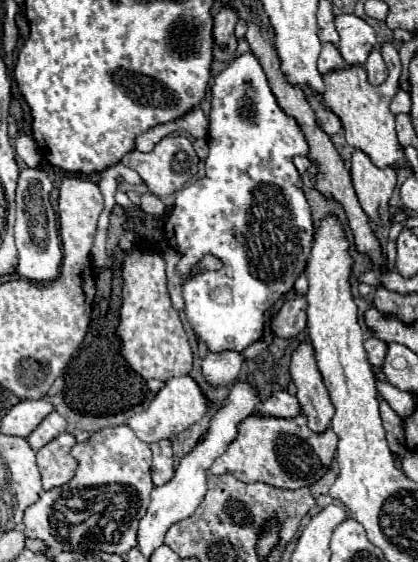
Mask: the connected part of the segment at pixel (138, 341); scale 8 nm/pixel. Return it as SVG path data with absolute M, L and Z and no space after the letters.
M142 249L126 253L122 267L124 301L120 307L120 325L118 325L118 335L122 339L122 355L128 361L128 365L146 381L148 379L168 381L172 377L188 375L192 369L192 349L182 329L180 315L172 309L164 269L166 263L162 263L160 253Z

